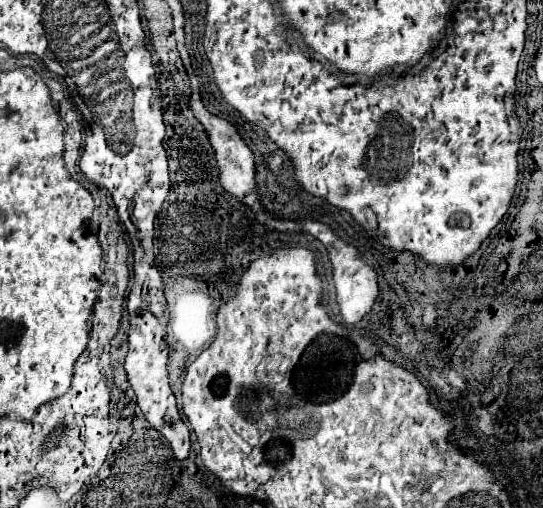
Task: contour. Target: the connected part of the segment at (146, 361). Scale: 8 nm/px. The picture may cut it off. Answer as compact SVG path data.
M147 252L145 254L147 258L141 258L141 262L137 262L135 270L133 270L133 288L129 292L129 304L127 304L127 310L129 310L129 352L127 352L127 358L125 358L125 372L127 372L127 378L129 378L129 384L131 388L135 390L135 396L137 396L137 404L139 408L143 410L147 422L159 430L173 454L175 454L175 460L177 462L183 462L189 458L189 428L185 426L185 422L181 420L181 414L177 410L177 400L175 400L175 394L171 392L171 386L169 386L169 374L167 374L167 342L165 342L165 326L169 322L169 308L167 308L167 300L165 300L165 294L163 294L163 280L161 280L161 272L159 268L153 264L153 254Z

